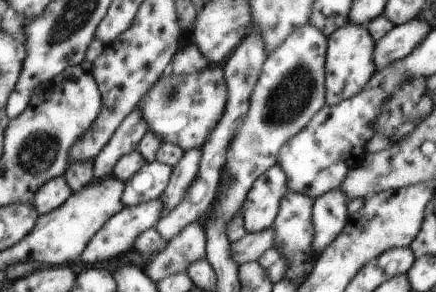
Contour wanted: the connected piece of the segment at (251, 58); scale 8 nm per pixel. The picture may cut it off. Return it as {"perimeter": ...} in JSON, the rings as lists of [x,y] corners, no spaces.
{"perimeter":[[[252,27],[247,37],[243,39],[243,42],[222,65],[228,90],[227,104],[223,116],[219,119],[218,125],[211,131],[206,143],[201,147],[202,155],[199,170],[192,185],[184,195],[184,199],[171,212],[160,218],[155,225],[155,228],[163,238],[171,240],[176,237],[187,225],[196,222],[215,201],[215,196],[221,183],[221,171],[225,165],[229,143],[234,139],[234,134],[245,120],[246,113],[248,113],[250,107],[251,93],[258,83],[266,58],[267,53],[259,30],[256,27]]]}

